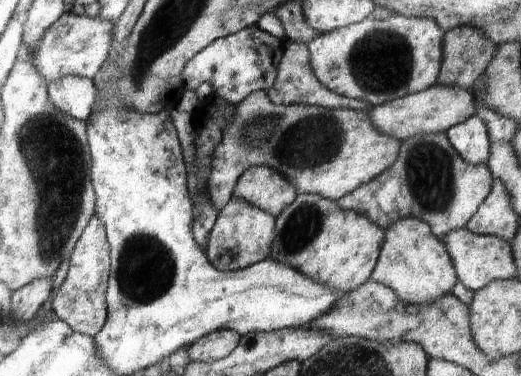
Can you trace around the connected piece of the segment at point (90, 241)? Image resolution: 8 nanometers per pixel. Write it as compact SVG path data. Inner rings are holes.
M96 215L86 228L74 254L71 256L68 276L55 296L55 312L78 332L98 336L108 322L109 313L109 280L111 278L113 252L106 224Z

